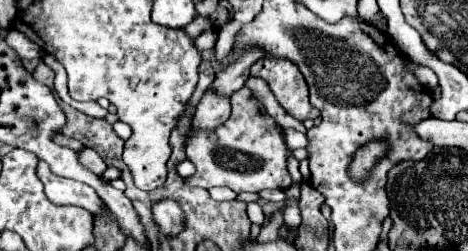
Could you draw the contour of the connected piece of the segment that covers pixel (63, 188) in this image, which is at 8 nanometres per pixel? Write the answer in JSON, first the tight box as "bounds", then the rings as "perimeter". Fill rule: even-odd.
{"bounds":[38,164,108,216],"perimeter":[[[38,164],[38,178],[44,184],[44,192],[48,200],[54,204],[74,204],[88,210],[92,216],[104,216],[108,212],[106,204],[98,198],[92,186],[76,182],[76,180],[64,180],[50,172],[48,164]]]}

